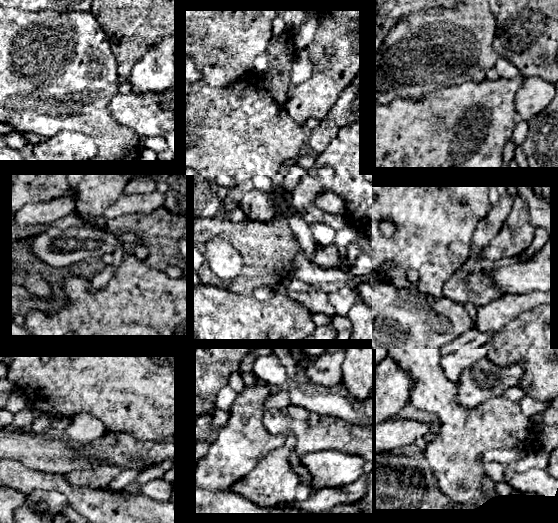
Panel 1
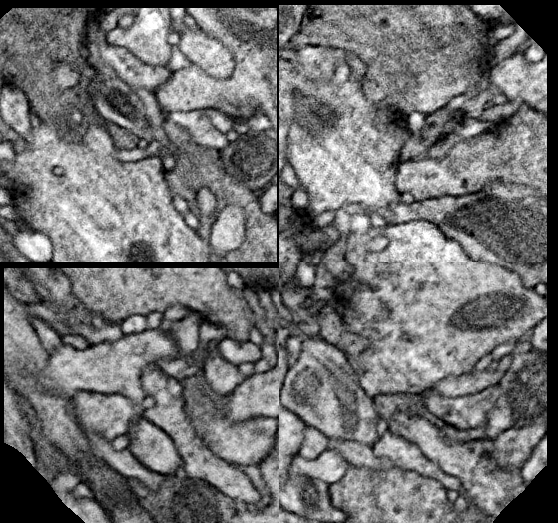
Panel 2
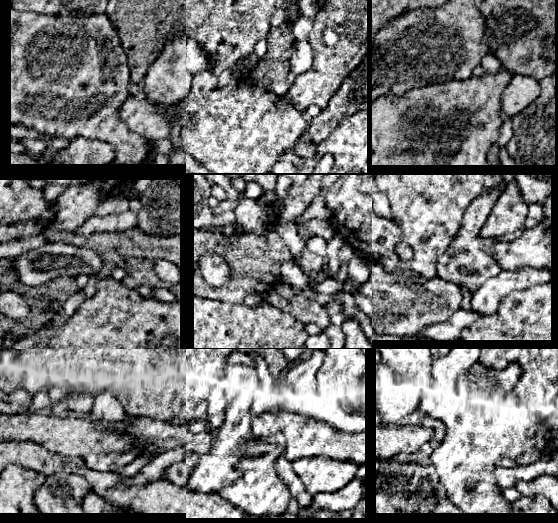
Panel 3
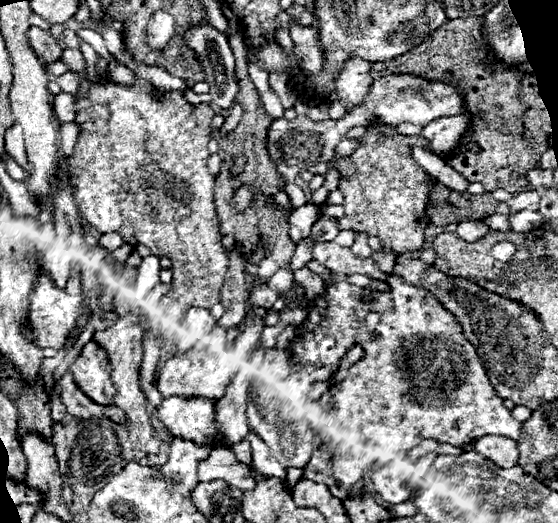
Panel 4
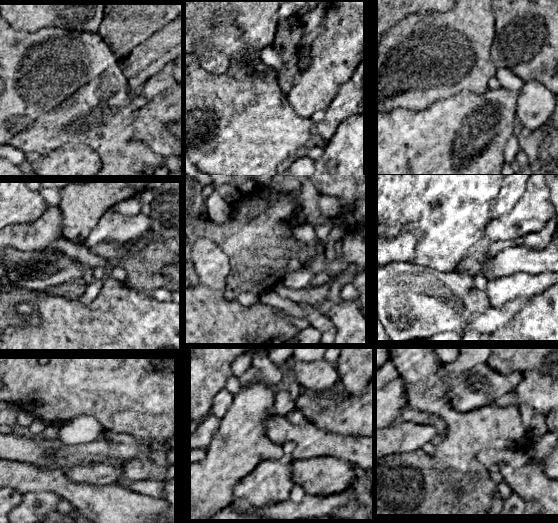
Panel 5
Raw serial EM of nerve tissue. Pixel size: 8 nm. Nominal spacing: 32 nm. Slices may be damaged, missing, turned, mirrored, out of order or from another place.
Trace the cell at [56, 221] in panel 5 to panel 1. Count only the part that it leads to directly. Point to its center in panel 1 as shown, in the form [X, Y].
[35, 214]

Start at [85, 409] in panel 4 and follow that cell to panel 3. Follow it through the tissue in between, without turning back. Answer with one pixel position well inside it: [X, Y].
[338, 501]

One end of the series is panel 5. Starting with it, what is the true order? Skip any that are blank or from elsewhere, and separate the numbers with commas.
5, 2, 1, 3, 4

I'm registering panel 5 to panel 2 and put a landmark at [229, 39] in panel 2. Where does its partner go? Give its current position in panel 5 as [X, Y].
[75, 140]

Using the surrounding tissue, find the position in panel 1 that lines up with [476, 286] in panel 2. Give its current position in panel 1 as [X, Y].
[445, 120]

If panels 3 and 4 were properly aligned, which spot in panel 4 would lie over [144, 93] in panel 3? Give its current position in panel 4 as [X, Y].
[381, 79]

